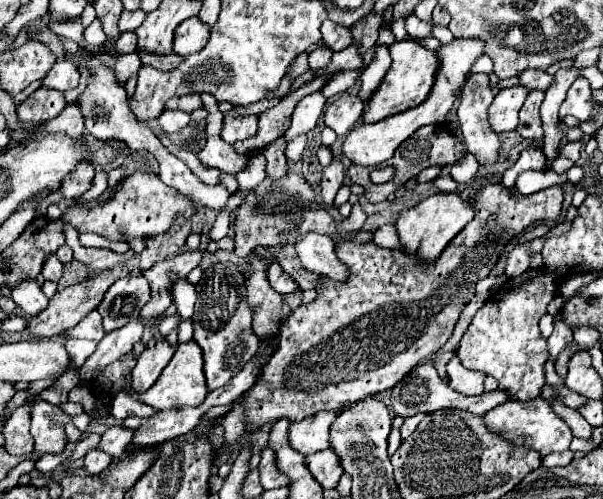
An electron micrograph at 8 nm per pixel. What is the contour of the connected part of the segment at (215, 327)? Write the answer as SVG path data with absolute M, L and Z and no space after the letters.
M211 262L205 270L201 280L195 284L197 288L197 304L193 314L193 328L195 328L195 342L203 350L205 358L205 376L209 380L209 390L215 390L233 374L241 372L241 368L249 362L251 356L257 354L259 336L253 332L253 308L247 302L247 276L241 266L233 262Z

